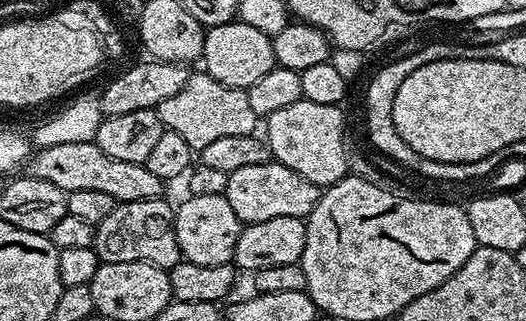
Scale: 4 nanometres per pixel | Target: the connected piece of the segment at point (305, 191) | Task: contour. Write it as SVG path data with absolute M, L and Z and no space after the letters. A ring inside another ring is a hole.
M240 163L228 175L225 195L229 206L233 206L233 214L237 214L244 225L269 222L269 218L306 218L317 206L321 195L320 185L309 182L309 178L301 178L301 174L289 170L289 166L270 163Z

